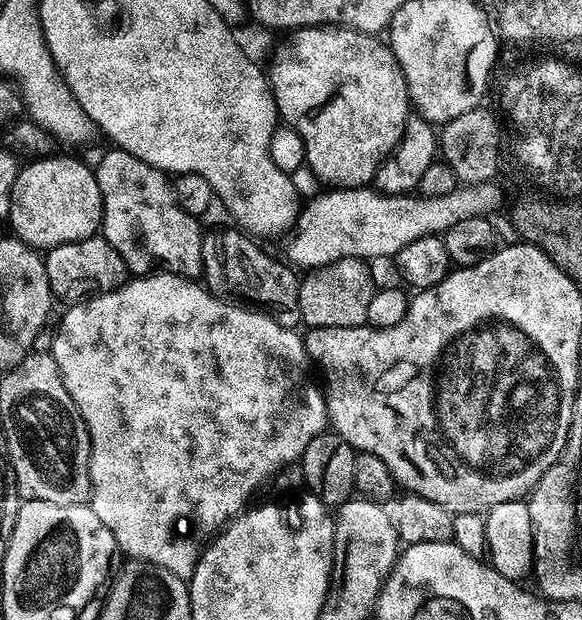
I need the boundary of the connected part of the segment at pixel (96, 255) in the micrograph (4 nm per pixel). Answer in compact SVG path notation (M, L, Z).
M101 234L89 236L80 242L68 242L45 253L46 269L51 293L65 302L89 300L91 296L99 296L111 292L113 288L121 288L128 279L125 262L116 254L116 250Z

